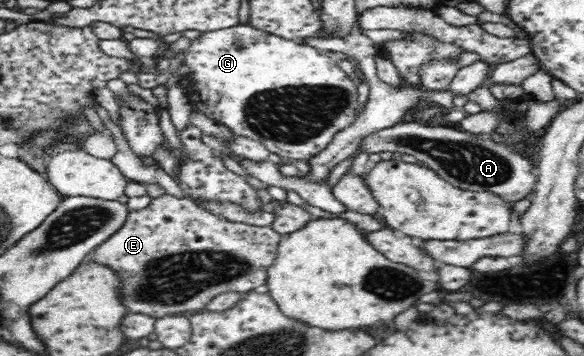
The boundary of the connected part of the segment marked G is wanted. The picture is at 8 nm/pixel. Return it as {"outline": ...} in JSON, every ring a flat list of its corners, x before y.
{"outline":[[239,23,231,28,202,32,192,40,184,61,191,68,187,75,190,81,185,87,194,111,227,126,235,134,262,142,284,161,309,160,319,154,340,130,356,121,357,86,328,51]]}

